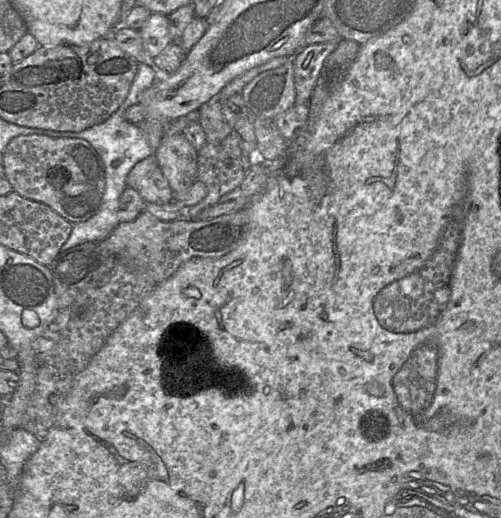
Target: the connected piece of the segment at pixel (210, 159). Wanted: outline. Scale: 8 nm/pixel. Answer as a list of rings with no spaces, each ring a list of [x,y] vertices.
[[[225,120],[219,131],[211,130],[206,135],[205,145],[197,151],[197,181],[201,181],[207,188],[206,196],[195,206],[182,207],[182,219],[197,220],[197,215],[207,207],[215,204],[223,195],[238,187],[244,180],[253,160],[245,150],[244,142],[239,133]]]

